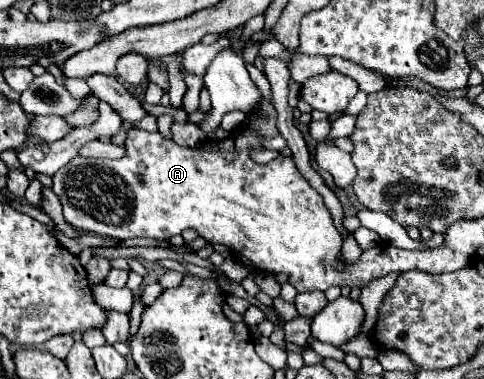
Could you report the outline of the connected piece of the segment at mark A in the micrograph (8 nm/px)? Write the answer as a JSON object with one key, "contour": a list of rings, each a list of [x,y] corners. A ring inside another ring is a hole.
{"contour":[[[263,100],[259,108],[261,118],[247,118],[243,124],[243,134],[239,134],[241,148],[235,148],[235,136],[229,136],[221,142],[203,142],[195,148],[185,148],[173,144],[173,140],[163,138],[159,132],[139,132],[131,130],[127,138],[127,156],[119,160],[109,158],[83,158],[75,156],[69,164],[65,164],[53,176],[53,192],[59,196],[63,206],[65,220],[89,232],[95,232],[105,238],[161,238],[169,240],[175,234],[181,234],[185,228],[193,228],[205,238],[209,244],[225,244],[233,250],[233,254],[247,266],[255,270],[267,270],[271,274],[285,272],[289,274],[289,282],[297,288],[297,292],[311,292],[311,290],[327,290],[329,286],[351,286],[363,288],[371,280],[381,278],[389,272],[399,274],[419,268],[425,272],[441,274],[441,272],[454,272],[461,270],[467,264],[467,256],[463,252],[455,252],[455,244],[447,244],[443,240],[441,246],[433,250],[401,250],[387,242],[379,242],[375,248],[365,250],[359,262],[349,264],[343,272],[333,268],[333,262],[343,260],[341,254],[341,236],[333,226],[329,210],[323,204],[323,198],[309,186],[309,182],[301,176],[291,156],[277,156],[269,164],[257,164],[251,160],[251,148],[261,148],[263,136],[277,136],[275,108]]]}

